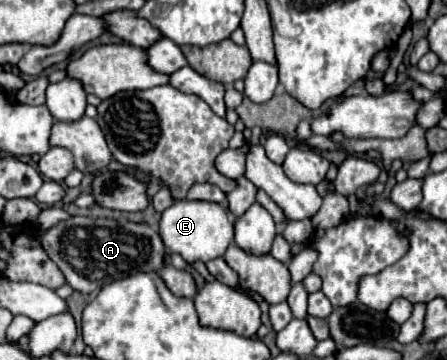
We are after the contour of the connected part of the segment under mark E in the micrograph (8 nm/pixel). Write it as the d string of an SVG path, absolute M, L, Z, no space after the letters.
M176 200L162 214L160 236L164 240L164 246L170 252L180 254L188 264L196 260L208 262L208 260L224 256L226 248L234 242L234 222L230 220L230 214L222 204Z

